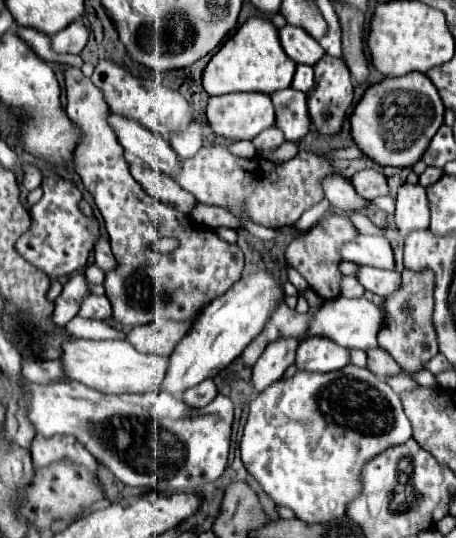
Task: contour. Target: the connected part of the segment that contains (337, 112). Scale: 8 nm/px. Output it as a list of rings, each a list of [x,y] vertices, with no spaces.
[[[325,55],[317,65],[315,65],[315,87],[311,89],[307,97],[309,105],[309,115],[311,123],[315,125],[315,133],[323,137],[337,135],[343,127],[343,119],[353,103],[353,85],[351,85],[351,75],[343,59],[335,59]]]

